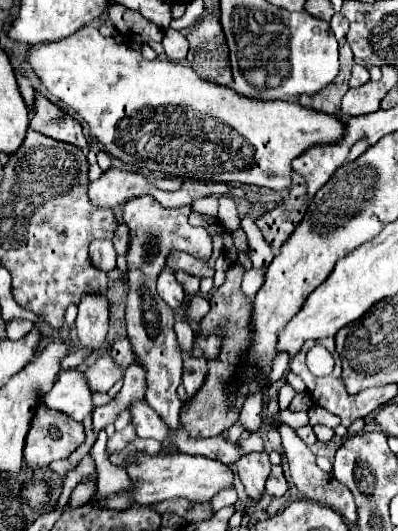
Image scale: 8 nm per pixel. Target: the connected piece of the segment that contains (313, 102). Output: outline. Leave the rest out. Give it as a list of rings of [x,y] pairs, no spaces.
[[[340,42],[340,72],[334,78],[332,84],[328,84],[324,90],[312,94],[312,96],[300,96],[298,102],[306,108],[312,108],[316,112],[326,112],[334,114],[340,110],[340,100],[348,90],[348,80],[350,80],[350,70],[354,66],[352,60],[352,50],[348,42]]]

